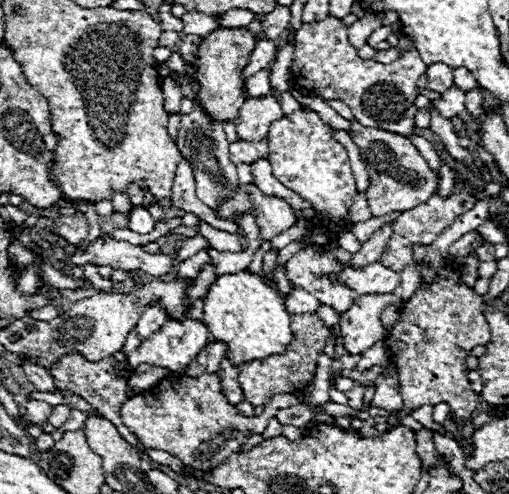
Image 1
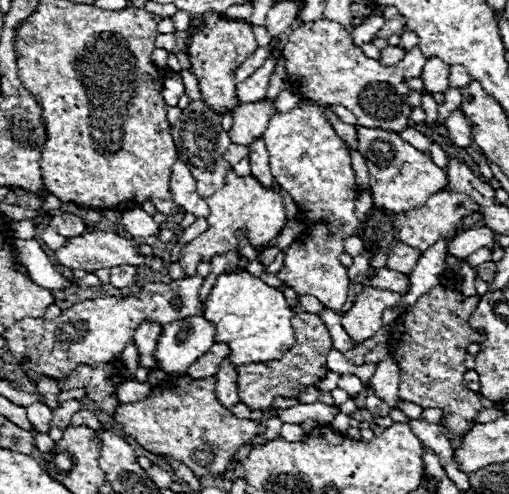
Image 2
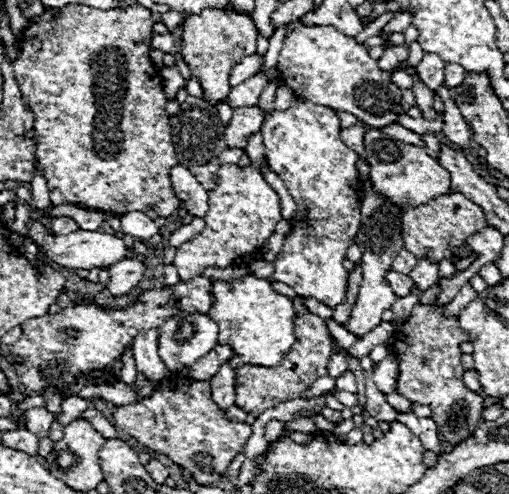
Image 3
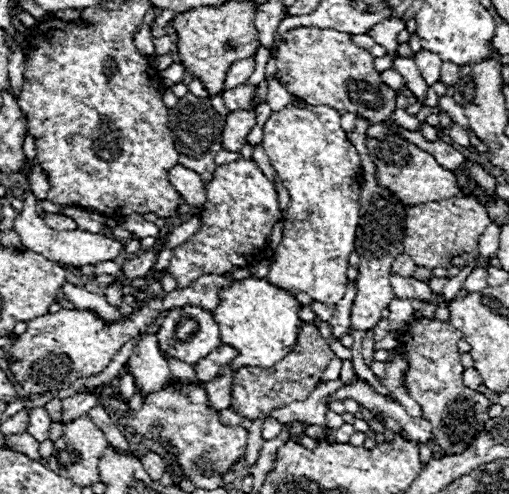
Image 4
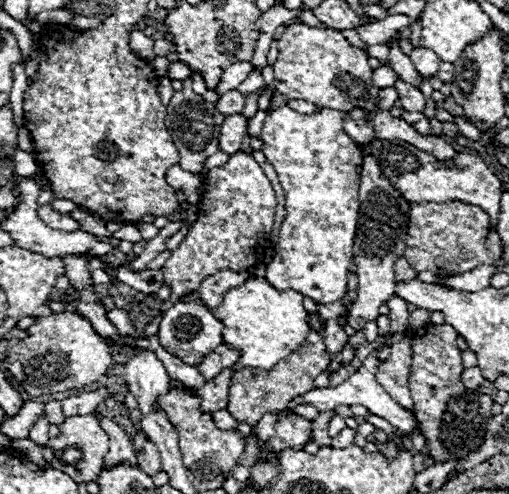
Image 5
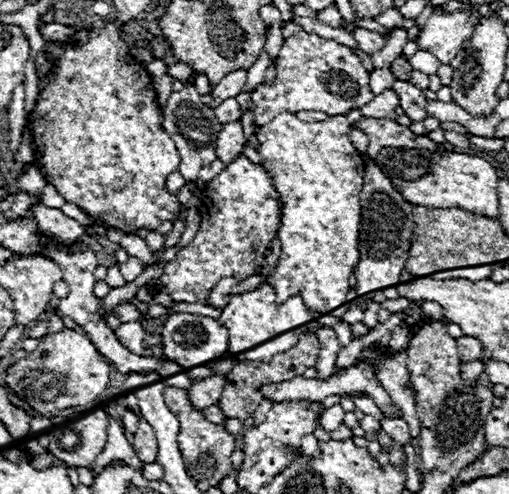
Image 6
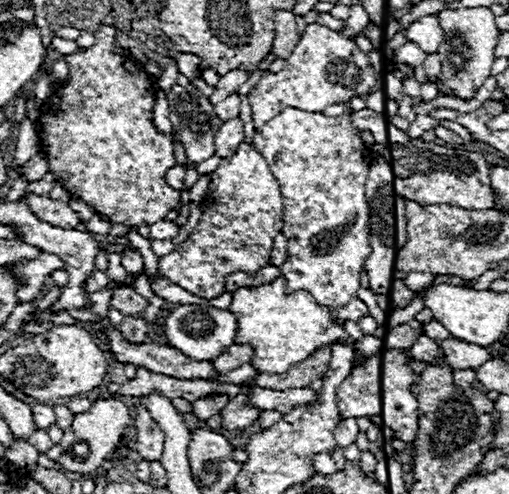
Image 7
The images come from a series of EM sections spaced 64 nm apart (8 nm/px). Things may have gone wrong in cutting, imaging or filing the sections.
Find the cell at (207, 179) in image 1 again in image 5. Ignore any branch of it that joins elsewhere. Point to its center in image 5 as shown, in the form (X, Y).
(194, 125)

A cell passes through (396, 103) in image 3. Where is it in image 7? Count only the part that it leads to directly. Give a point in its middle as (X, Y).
(327, 69)

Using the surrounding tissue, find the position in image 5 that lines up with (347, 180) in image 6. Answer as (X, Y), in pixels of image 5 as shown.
(345, 175)

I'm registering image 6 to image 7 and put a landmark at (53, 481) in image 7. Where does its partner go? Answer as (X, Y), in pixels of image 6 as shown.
(46, 468)

